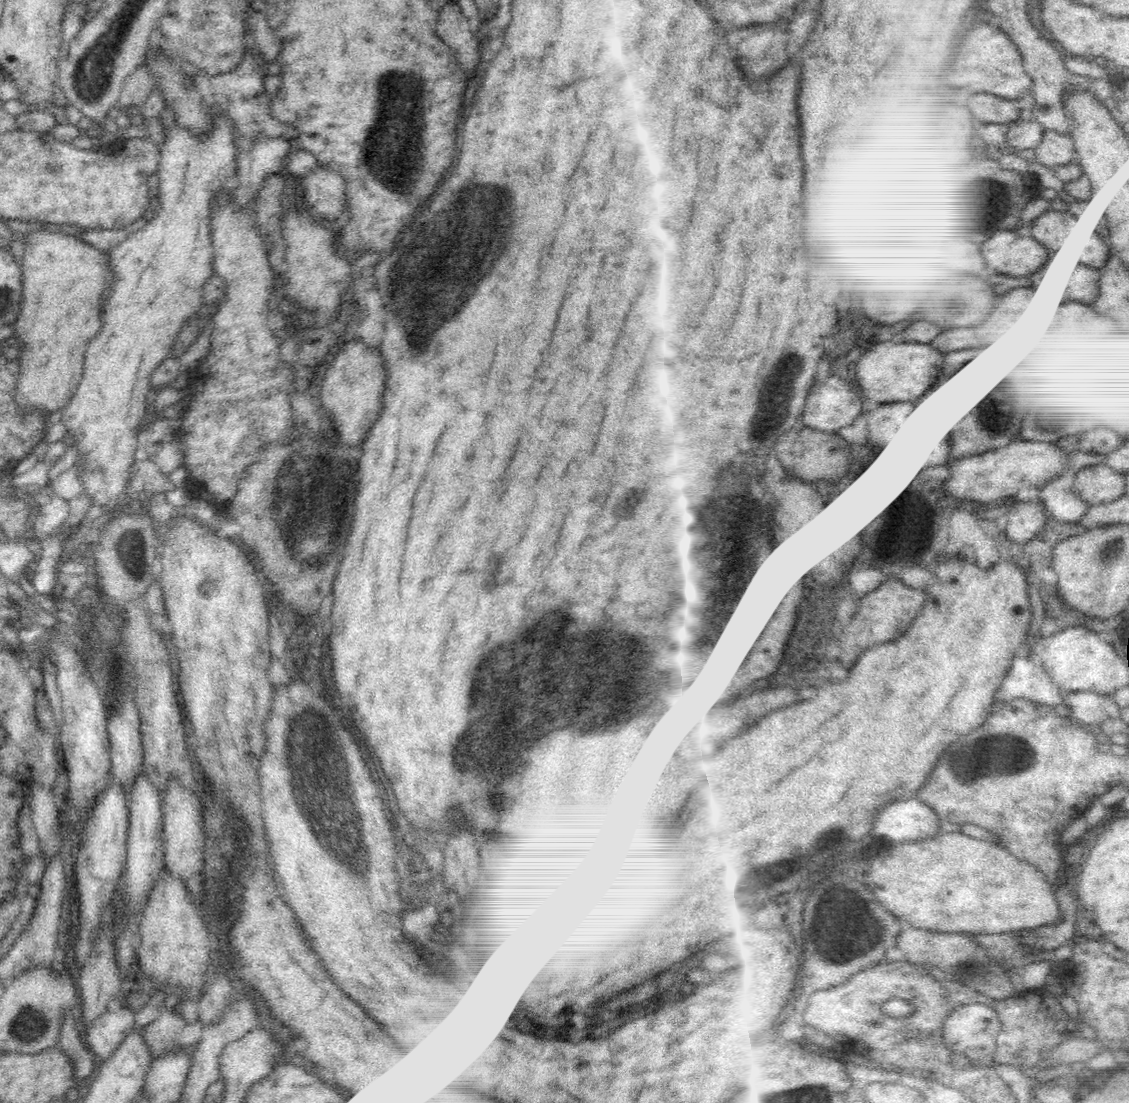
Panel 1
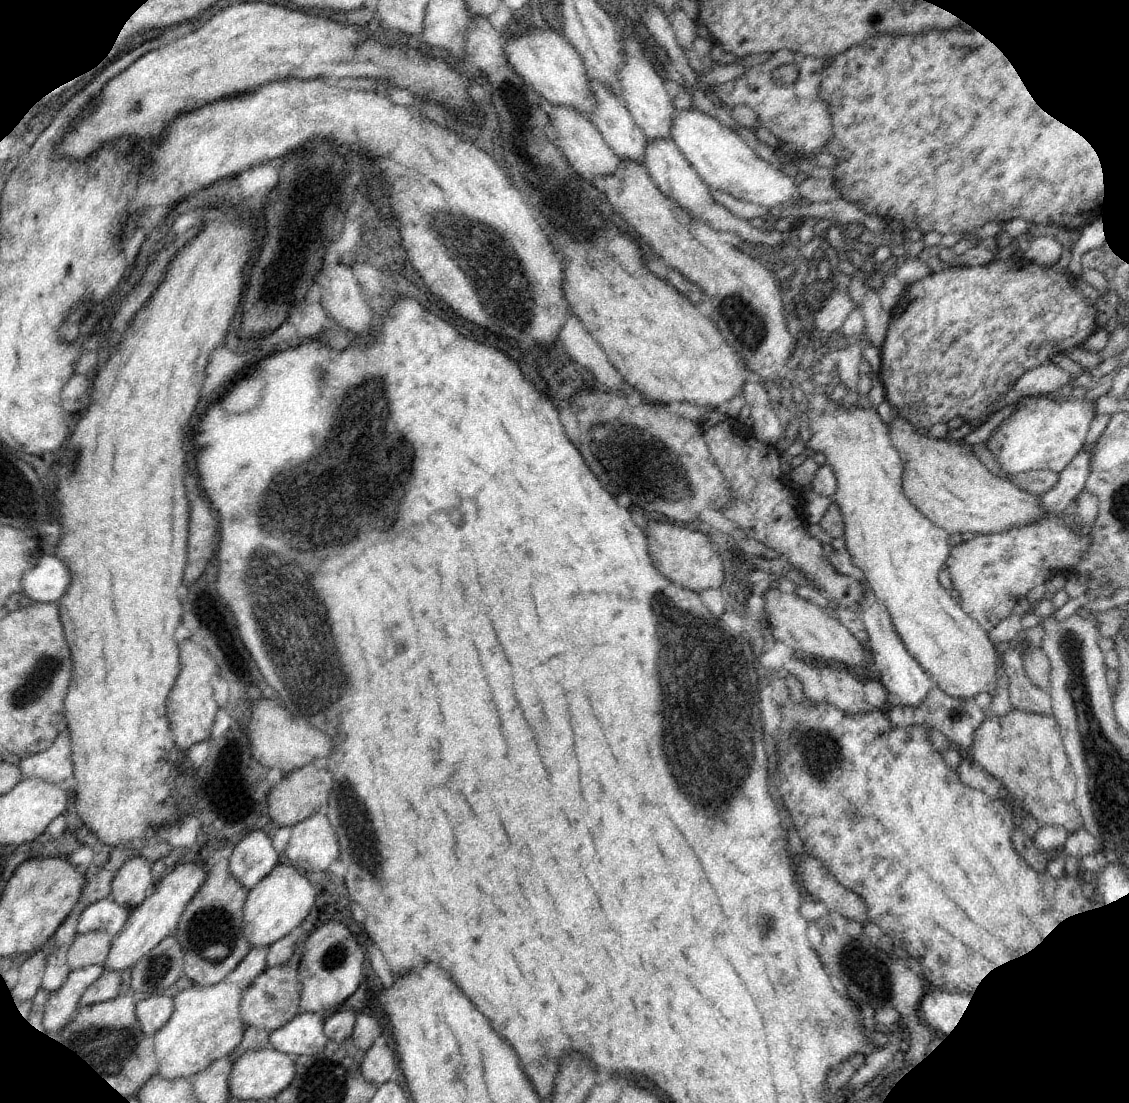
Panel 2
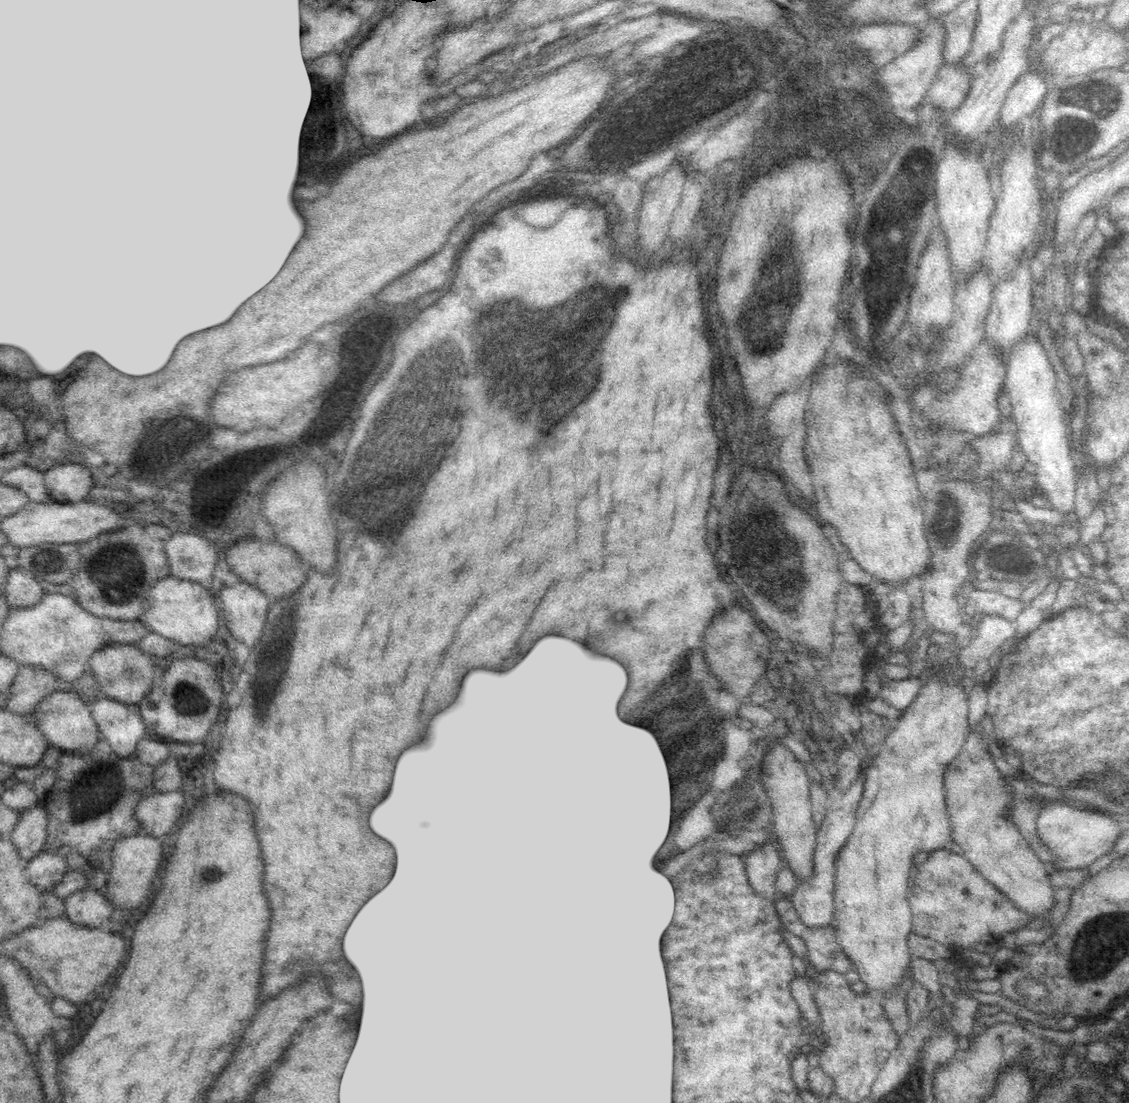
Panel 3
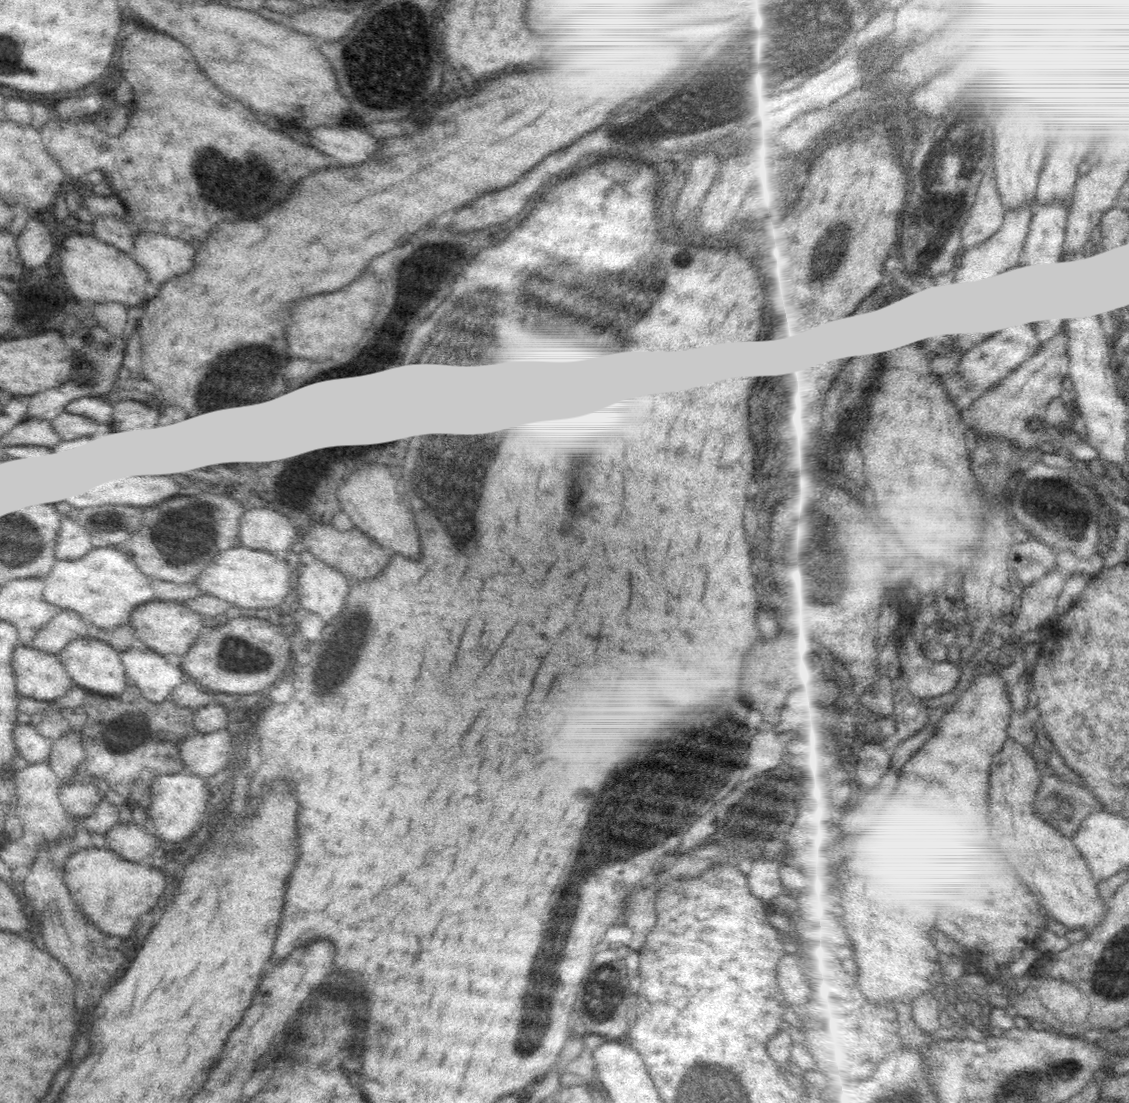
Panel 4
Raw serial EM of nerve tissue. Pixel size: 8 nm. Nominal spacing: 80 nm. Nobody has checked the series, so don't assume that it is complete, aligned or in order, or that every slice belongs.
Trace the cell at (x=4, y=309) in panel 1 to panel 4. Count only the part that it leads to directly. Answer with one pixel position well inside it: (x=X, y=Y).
(x=1109, y=844)

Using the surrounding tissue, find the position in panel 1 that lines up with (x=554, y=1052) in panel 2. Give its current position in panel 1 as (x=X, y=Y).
(x=767, y=72)

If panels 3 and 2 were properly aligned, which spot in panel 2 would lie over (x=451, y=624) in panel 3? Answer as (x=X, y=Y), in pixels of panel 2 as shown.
(x=460, y=686)

